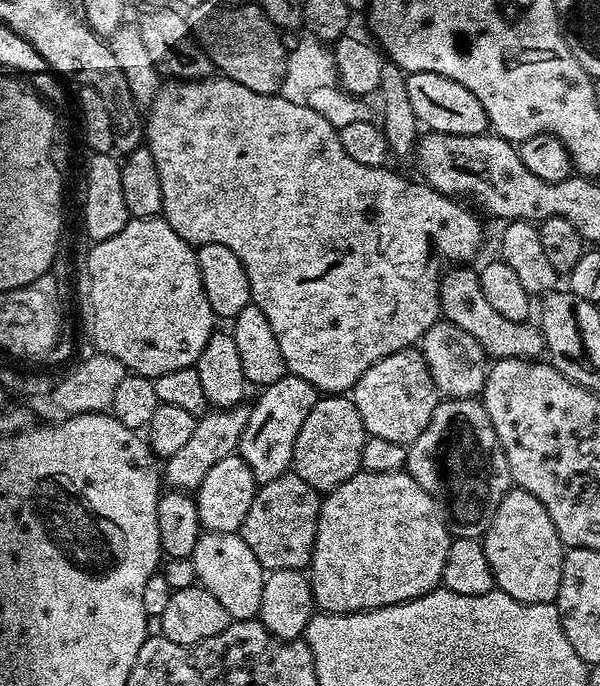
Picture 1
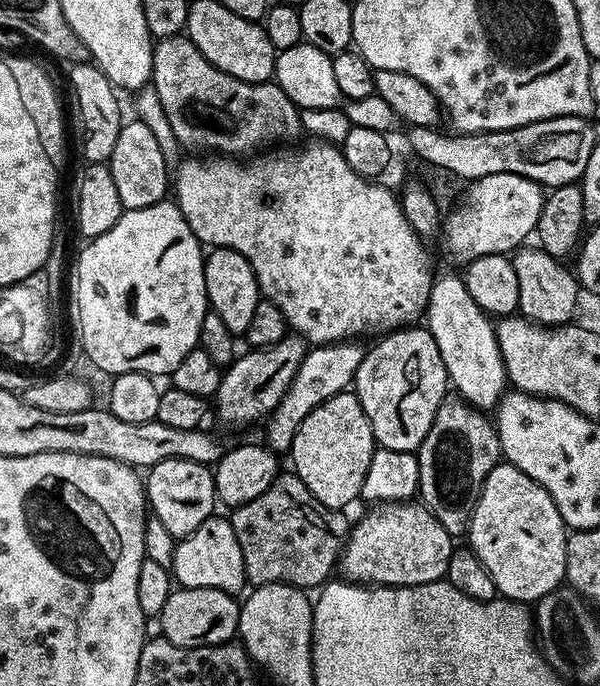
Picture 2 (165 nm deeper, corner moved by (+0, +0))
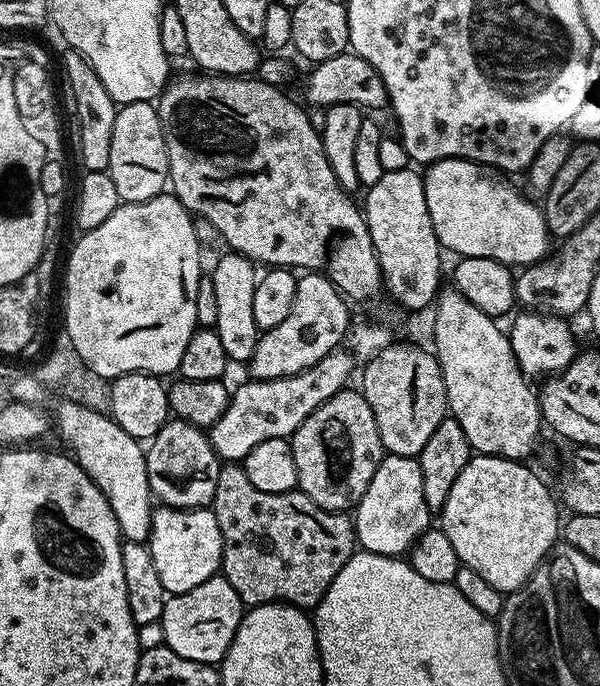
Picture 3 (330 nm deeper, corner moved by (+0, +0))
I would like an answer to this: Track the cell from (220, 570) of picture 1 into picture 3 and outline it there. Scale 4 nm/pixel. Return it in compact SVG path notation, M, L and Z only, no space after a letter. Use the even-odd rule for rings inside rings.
M156 506L152 509L152 529L146 541L150 554L154 558L154 567L158 570L158 578L162 582L165 593L175 594L194 590L194 586L202 586L212 576L217 575L222 568L222 530L218 530L218 518L207 508L170 508Z

